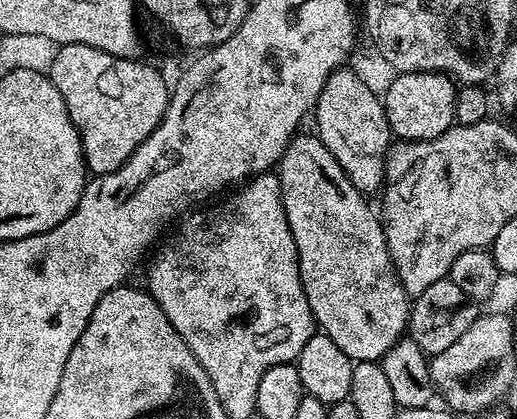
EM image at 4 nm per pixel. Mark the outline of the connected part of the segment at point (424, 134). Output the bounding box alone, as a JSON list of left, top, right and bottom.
[383,72,458,143]

